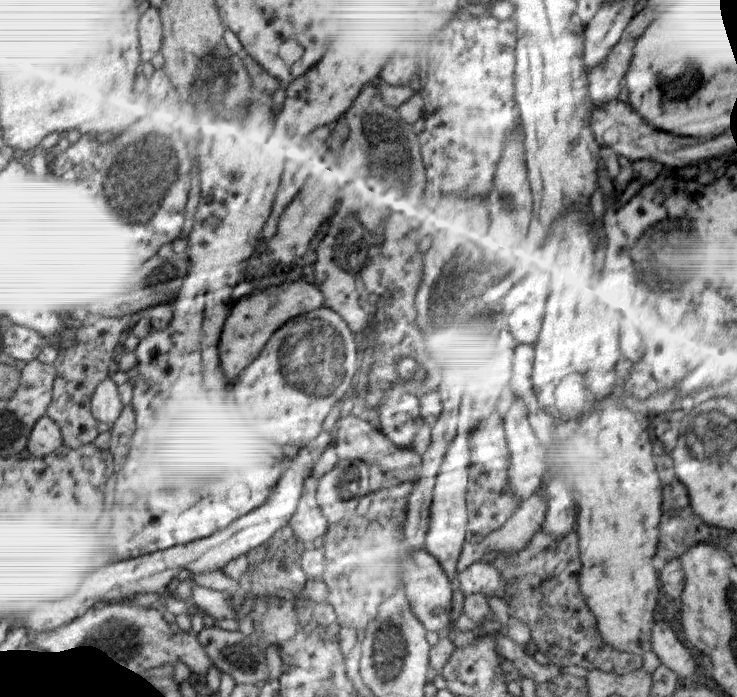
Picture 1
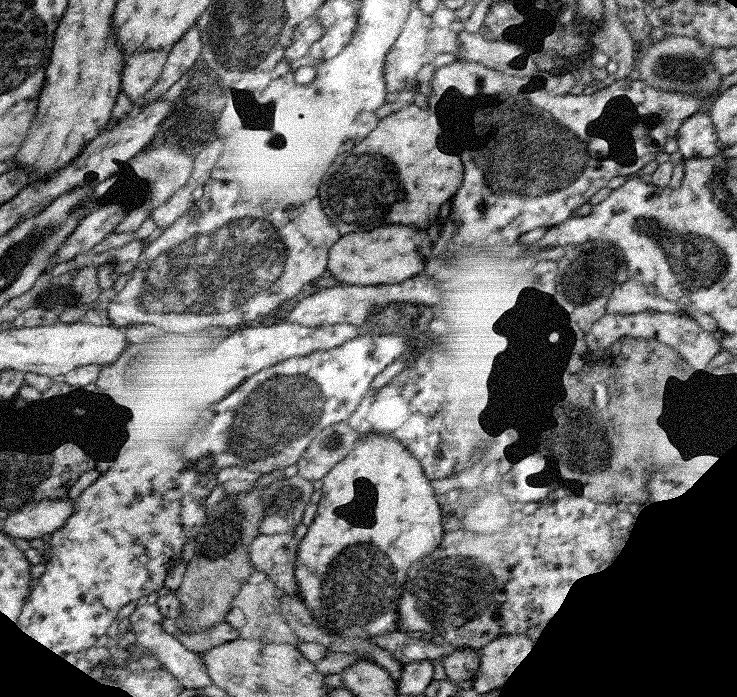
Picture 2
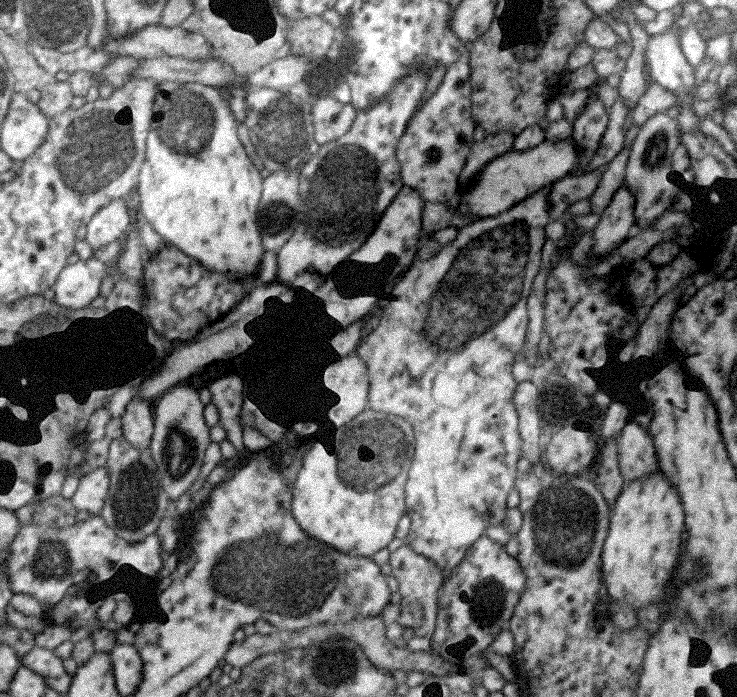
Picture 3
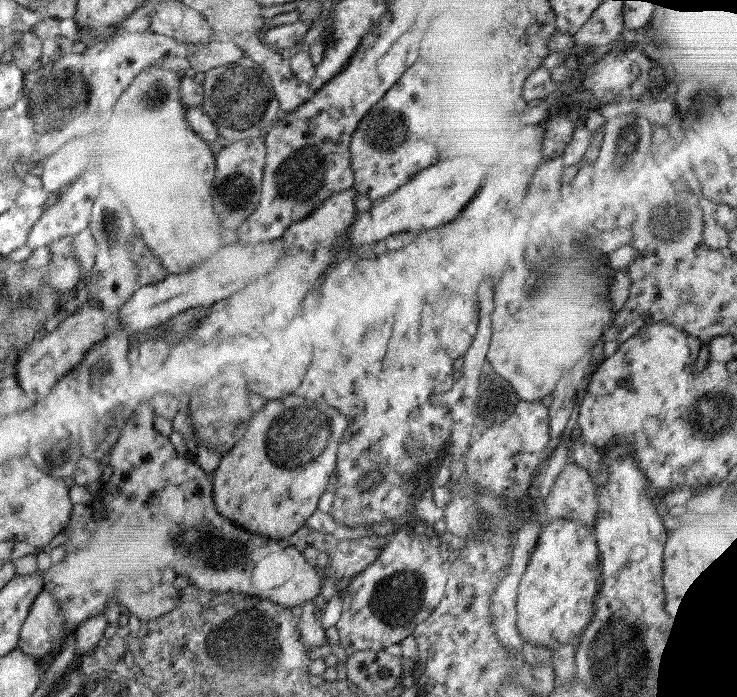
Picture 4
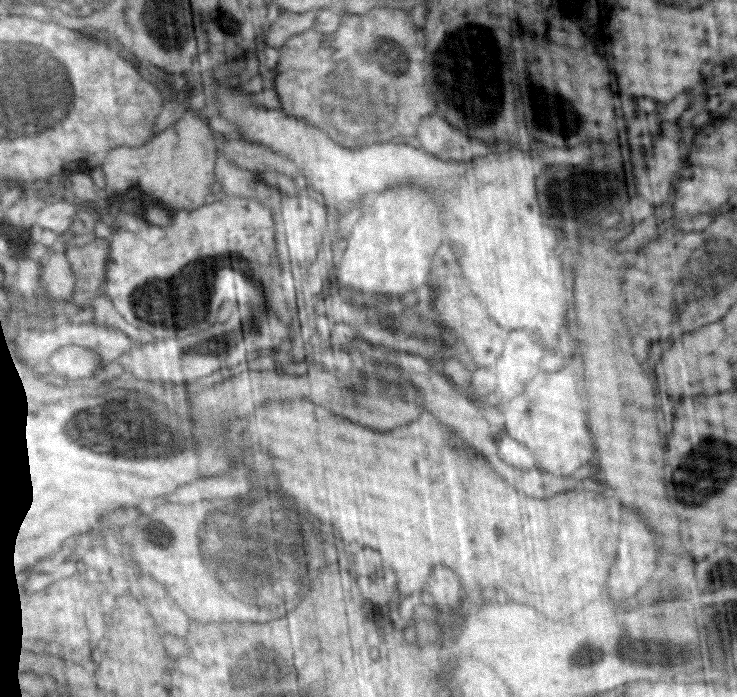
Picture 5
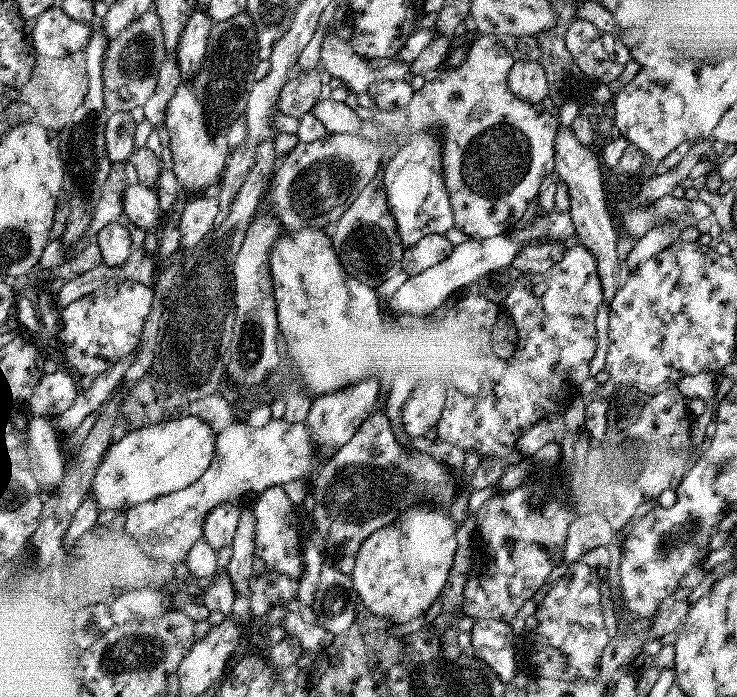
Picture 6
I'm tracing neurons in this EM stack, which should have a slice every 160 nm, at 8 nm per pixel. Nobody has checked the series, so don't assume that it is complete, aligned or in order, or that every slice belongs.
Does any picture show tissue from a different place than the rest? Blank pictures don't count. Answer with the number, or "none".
5

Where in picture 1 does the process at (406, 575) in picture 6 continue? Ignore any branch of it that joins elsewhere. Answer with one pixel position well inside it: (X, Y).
(307, 364)

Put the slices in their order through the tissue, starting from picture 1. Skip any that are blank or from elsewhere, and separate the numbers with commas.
1, 2, 3, 4, 6

